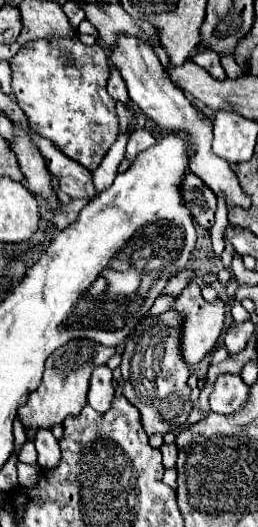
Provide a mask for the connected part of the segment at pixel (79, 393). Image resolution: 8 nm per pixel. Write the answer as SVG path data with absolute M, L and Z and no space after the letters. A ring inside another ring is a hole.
M76 338L76 340L60 346L46 360L46 370L44 370L44 378L42 378L40 388L30 394L30 400L26 404L26 410L30 410L30 414L28 412L26 412L26 416L22 412L18 414L24 428L26 430L32 430L32 428L34 430L40 430L40 428L50 430L52 426L62 424L68 416L80 414L80 410L86 406L88 380L90 380L94 366L106 364L114 354L116 354L114 348L108 348L108 346L102 346L98 342L84 340L84 338Z

